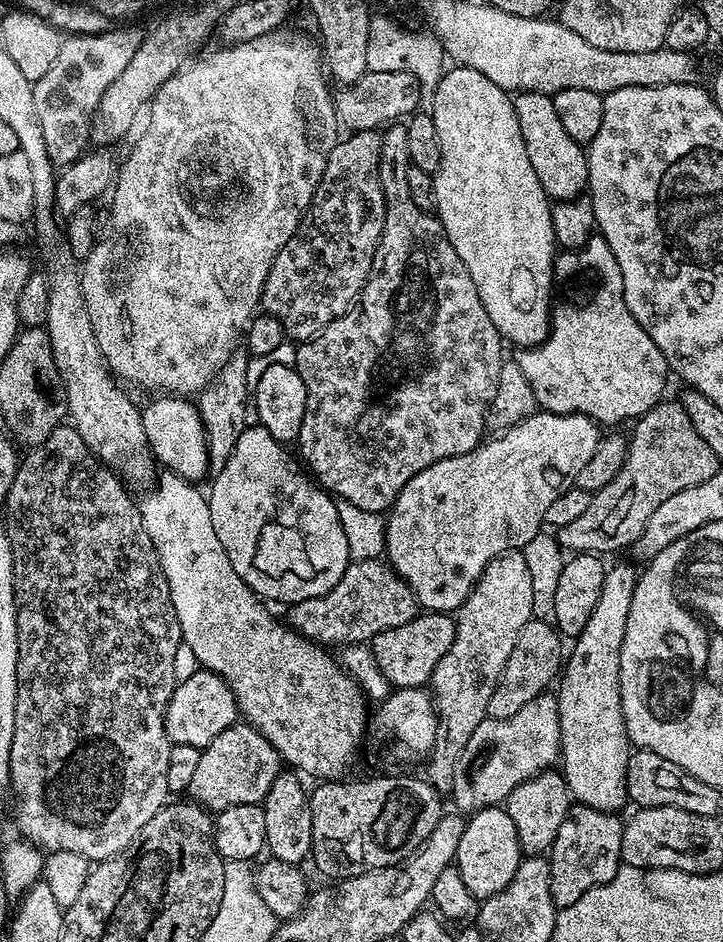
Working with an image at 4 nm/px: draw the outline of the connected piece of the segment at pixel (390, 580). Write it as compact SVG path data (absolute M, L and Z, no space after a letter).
M377 558L375 560L352 560L332 590L318 598L306 598L302 602L293 604L287 612L289 620L287 623L307 640L321 646L330 646L328 644L347 646L371 642L379 632L385 632L394 626L406 626L406 622L410 622L418 614L418 605L410 585L394 571L391 564Z

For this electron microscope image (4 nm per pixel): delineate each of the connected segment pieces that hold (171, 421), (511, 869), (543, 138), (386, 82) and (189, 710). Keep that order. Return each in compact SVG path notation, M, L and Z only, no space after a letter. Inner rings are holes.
M175 394L157 395L148 405L143 405L140 417L148 450L161 469L193 482L200 482L204 475L209 475L204 423L200 417L199 407L191 399L181 398Z
M493 806L471 813L467 817L462 838L458 842L454 866L466 882L466 890L483 902L489 896L498 894L514 878L522 859L522 849L514 818L510 818L507 807Z
M518 92L512 101L518 114L518 130L526 142L526 158L542 182L542 190L553 201L575 200L588 186L588 154L585 145L574 142L562 127L552 96L547 92Z
M370 72L364 73L358 82L341 87L334 96L336 119L341 125L348 127L349 133L371 132L408 118L421 107L421 85L410 74L405 72Z
M201 670L177 683L168 703L164 725L168 739L173 744L185 744L203 750L210 742L214 742L214 738L218 738L218 734L222 734L222 730L237 723L237 720L236 699L228 683L218 674Z

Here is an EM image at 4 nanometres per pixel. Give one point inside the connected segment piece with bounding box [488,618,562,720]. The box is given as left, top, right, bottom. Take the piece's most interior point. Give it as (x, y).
(535, 661)

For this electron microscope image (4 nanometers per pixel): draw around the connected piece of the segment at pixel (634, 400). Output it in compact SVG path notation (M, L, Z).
M594 234L581 248L561 251L553 263L552 278L555 287L564 288L564 293L555 297L548 336L535 347L521 347L514 356L514 363L526 374L530 390L534 390L537 405L554 414L577 412L601 426L623 420L632 422L649 412L665 395L664 383L670 377L670 369L666 358L662 358L662 350L654 346L654 338L630 314L624 301L622 270L618 270L618 262L604 237Z

